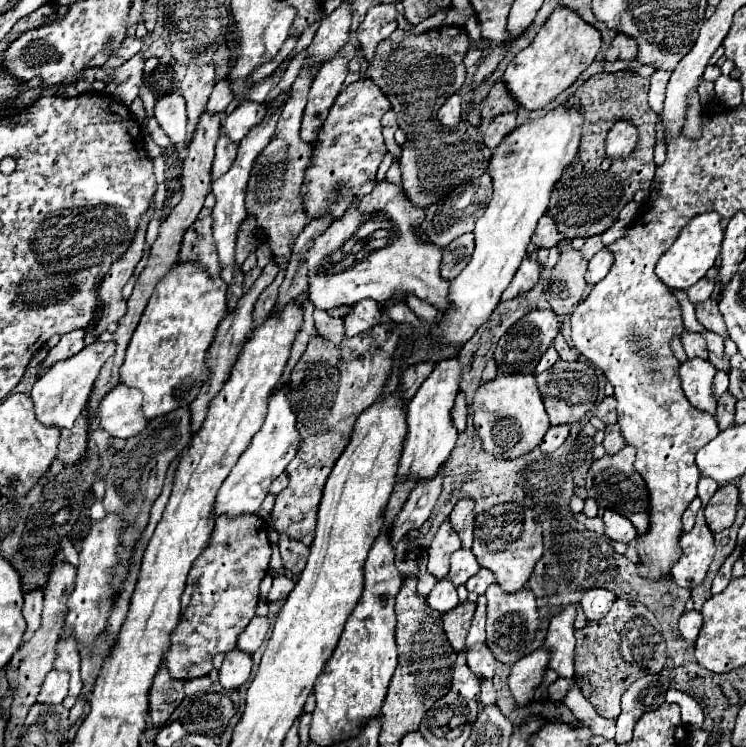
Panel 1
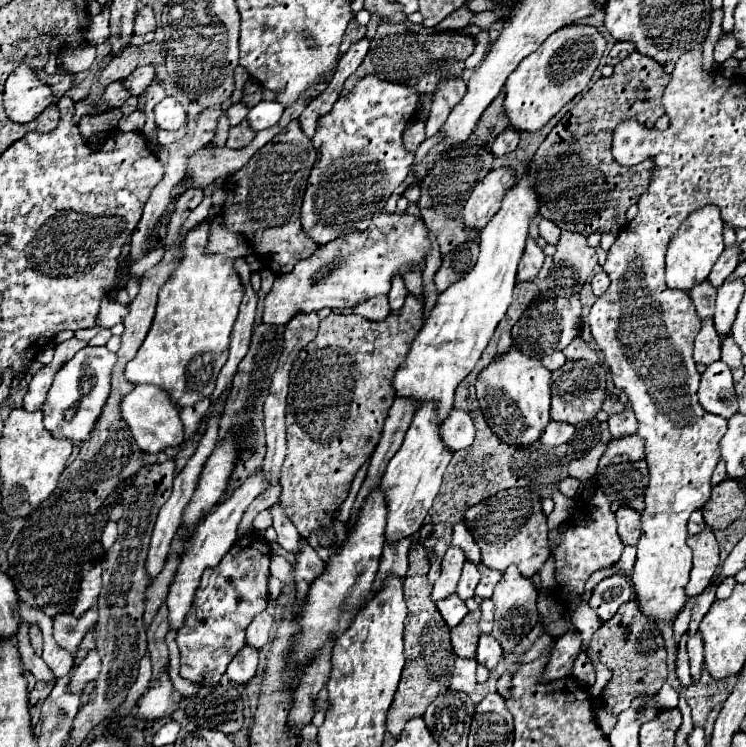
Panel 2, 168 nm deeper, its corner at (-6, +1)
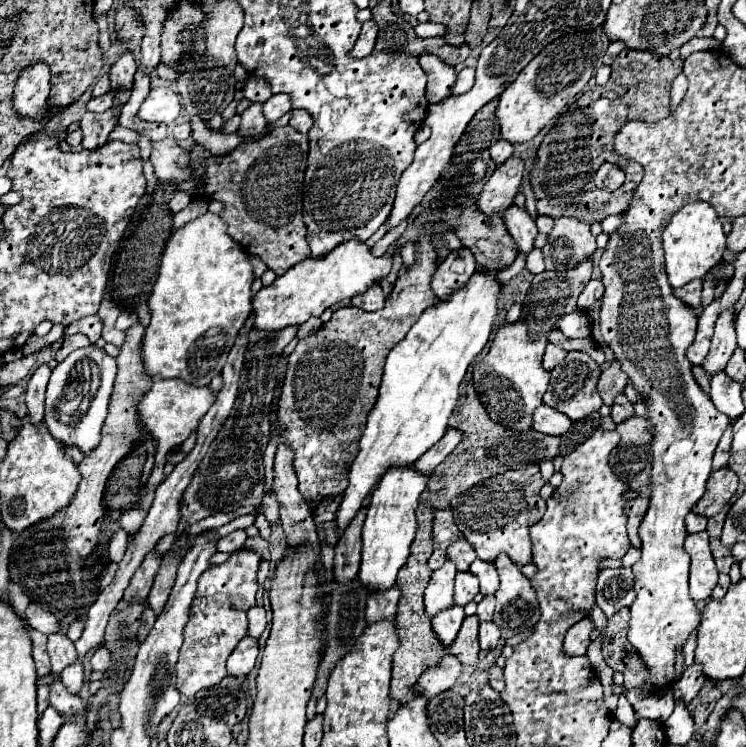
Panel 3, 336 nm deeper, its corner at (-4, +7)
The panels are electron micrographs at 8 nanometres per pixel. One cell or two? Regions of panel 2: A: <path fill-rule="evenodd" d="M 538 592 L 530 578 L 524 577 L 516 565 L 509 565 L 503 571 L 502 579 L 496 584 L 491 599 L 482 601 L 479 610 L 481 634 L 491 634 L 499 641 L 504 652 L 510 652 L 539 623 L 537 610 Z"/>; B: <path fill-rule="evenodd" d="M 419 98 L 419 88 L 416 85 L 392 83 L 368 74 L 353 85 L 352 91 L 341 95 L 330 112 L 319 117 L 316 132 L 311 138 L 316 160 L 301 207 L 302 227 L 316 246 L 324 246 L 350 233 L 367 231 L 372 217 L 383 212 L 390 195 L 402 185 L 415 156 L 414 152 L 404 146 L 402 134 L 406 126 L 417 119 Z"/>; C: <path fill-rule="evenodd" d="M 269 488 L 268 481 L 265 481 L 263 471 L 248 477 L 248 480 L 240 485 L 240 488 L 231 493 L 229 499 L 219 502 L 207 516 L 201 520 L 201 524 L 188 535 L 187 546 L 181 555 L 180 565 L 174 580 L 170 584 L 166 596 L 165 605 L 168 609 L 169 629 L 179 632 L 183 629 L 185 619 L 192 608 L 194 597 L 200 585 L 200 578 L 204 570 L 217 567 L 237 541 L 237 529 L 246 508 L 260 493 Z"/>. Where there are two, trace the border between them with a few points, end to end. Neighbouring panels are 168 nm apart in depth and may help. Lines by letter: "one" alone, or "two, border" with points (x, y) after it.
A: two, border (491, 599), (494, 605), (494, 622), (491, 633)
B: one
C: one

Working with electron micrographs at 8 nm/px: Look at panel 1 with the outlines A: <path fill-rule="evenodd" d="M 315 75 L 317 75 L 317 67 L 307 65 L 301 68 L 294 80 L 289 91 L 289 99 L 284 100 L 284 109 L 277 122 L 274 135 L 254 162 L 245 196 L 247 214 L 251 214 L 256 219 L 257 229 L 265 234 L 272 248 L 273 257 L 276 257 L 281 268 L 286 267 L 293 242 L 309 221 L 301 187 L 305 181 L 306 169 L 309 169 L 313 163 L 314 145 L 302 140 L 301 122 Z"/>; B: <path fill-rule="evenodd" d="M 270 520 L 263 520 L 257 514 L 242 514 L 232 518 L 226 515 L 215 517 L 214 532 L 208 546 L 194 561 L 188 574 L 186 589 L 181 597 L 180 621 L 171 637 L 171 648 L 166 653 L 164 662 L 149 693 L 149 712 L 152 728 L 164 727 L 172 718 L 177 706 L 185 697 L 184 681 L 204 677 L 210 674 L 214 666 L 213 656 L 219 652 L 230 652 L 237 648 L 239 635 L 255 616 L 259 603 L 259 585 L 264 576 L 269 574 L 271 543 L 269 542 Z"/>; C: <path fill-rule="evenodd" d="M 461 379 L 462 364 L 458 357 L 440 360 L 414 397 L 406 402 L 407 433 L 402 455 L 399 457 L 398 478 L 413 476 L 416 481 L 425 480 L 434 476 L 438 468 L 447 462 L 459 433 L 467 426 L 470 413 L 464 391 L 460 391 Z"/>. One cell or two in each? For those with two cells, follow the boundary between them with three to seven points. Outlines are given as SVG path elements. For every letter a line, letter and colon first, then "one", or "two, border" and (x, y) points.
A: one
B: two, border (163, 665), (173, 678), (183, 681)
C: two, border (459, 390), (451, 407), (451, 421), (458, 433)

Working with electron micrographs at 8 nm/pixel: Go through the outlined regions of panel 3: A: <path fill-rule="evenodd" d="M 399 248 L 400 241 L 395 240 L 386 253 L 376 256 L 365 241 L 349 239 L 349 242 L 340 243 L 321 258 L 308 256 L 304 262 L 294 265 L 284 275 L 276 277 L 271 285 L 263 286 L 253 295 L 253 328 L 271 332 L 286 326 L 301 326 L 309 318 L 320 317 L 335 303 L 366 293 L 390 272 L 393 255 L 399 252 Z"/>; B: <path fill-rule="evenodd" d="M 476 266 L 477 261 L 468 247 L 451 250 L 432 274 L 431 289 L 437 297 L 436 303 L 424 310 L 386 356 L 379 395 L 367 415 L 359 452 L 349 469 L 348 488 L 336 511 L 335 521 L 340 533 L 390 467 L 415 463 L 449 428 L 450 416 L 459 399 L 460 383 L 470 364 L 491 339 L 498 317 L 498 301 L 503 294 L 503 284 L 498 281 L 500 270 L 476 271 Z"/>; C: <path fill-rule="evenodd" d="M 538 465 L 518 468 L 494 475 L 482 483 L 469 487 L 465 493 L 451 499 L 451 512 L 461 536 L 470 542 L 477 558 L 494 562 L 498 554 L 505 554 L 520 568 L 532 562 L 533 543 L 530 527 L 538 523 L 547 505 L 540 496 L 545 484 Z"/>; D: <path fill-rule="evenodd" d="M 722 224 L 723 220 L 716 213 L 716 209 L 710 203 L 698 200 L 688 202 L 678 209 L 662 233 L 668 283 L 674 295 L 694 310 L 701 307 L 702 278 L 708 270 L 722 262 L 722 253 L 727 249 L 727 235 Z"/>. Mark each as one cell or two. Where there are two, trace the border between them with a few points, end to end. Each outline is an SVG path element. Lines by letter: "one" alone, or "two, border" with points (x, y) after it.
A: one
B: two, border (475, 270), (460, 288), (454, 290), (445, 298), (437, 298)
C: one
D: two, border (701, 278), (693, 278), (683, 286), (672, 289)

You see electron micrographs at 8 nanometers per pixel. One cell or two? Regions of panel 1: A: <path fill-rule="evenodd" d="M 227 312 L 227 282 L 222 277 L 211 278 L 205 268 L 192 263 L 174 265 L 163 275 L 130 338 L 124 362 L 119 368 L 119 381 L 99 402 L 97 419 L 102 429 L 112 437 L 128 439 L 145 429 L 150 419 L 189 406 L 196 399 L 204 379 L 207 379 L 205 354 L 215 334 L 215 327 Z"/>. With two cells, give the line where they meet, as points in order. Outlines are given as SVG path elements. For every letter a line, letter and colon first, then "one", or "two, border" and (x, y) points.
A: two, border (118, 381), (122, 381), (141, 392), (140, 411), (148, 420)

